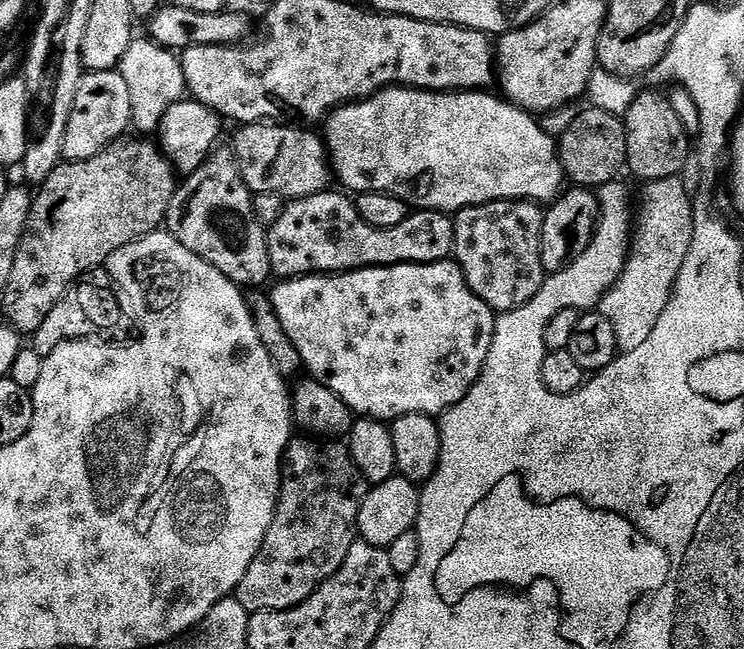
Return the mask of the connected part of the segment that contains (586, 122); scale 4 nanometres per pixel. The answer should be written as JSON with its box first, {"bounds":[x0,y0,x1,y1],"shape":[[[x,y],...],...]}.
{"bounds":[558,107,628,190],"shape":[[[585,107],[585,112],[580,112],[568,124],[568,129],[561,136],[558,136],[558,151],[560,153],[560,164],[564,167],[565,177],[573,185],[581,188],[591,188],[593,190],[603,189],[628,163],[626,154],[626,130],[623,119],[614,114],[610,114],[601,108]]]}

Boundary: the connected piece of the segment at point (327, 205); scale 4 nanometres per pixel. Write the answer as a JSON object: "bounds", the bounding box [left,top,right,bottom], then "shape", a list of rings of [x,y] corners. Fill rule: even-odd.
{"bounds":[267,190,456,280],"shape":[[[329,190],[310,194],[306,198],[287,201],[278,214],[278,222],[267,225],[273,277],[280,280],[296,280],[299,276],[356,272],[359,268],[386,268],[390,264],[409,266],[436,264],[439,260],[447,260],[453,255],[456,243],[452,225],[453,217],[449,213],[416,210],[408,215],[406,222],[401,222],[398,226],[375,228],[361,218],[355,203],[343,191],[340,192]]]}

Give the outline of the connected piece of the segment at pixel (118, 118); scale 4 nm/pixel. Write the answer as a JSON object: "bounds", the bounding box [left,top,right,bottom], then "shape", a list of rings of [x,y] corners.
{"bounds":[62,70,132,161],"shape":[[[119,70],[114,72],[85,71],[74,94],[74,106],[70,110],[70,122],[66,122],[66,138],[62,142],[62,157],[65,161],[89,160],[94,154],[102,154],[106,146],[129,131],[132,123],[130,114],[130,90],[126,78]]]}

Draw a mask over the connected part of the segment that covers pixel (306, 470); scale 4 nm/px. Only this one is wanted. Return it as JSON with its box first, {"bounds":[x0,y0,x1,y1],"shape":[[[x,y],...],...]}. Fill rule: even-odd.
{"bounds":[234,438,366,613],"shape":[[[294,438],[288,443],[288,448],[284,451],[284,466],[280,477],[280,497],[276,503],[276,513],[270,522],[270,530],[266,534],[266,538],[262,542],[262,546],[258,550],[256,557],[250,562],[250,570],[246,570],[246,574],[242,578],[242,582],[236,588],[234,599],[248,613],[253,612],[284,612],[288,608],[298,606],[302,602],[306,602],[306,598],[310,598],[310,594],[314,594],[314,590],[318,586],[322,586],[336,573],[342,566],[342,562],[346,562],[346,554],[350,554],[350,546],[358,539],[356,527],[358,526],[358,510],[364,501],[366,491],[366,481],[364,476],[358,470],[358,466],[354,466],[352,456],[348,453],[347,447],[340,442],[329,442],[324,438]]]}

